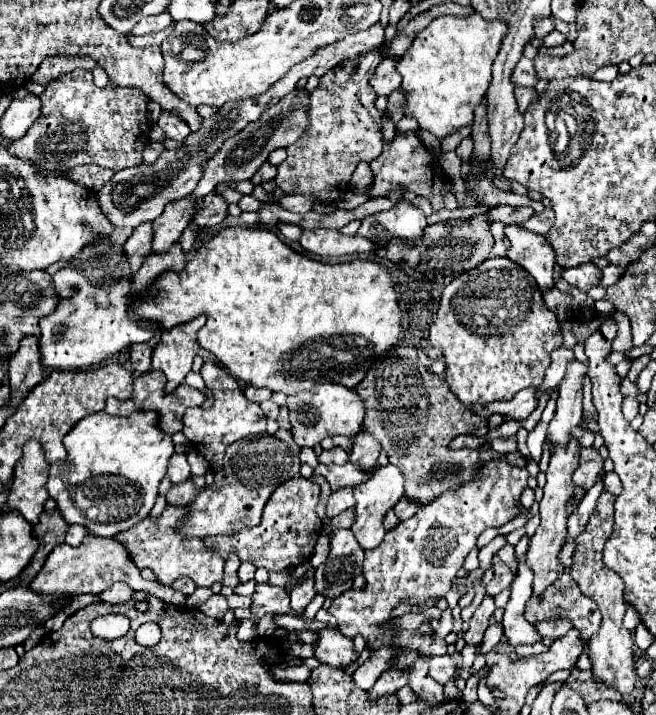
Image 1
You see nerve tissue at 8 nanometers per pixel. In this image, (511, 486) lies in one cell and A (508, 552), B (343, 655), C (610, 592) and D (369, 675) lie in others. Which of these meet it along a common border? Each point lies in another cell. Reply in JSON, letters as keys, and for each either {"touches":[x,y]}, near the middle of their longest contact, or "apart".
{"A":"apart","B":{"touches":[344,634]},"C":"apart","D":{"touches":[380,647]}}

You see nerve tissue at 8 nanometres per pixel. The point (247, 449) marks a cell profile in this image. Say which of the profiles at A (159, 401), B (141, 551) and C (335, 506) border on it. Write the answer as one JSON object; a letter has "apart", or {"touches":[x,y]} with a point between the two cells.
{"A":"apart","B":{"touches":[182,533]},"C":"apart"}

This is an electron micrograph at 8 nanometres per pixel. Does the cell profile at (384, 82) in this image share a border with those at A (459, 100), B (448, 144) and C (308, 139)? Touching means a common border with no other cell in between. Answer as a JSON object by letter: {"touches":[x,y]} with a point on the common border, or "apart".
{"A":{"touches":[398,73]},"B":"apart","C":{"touches":[370,78]}}

